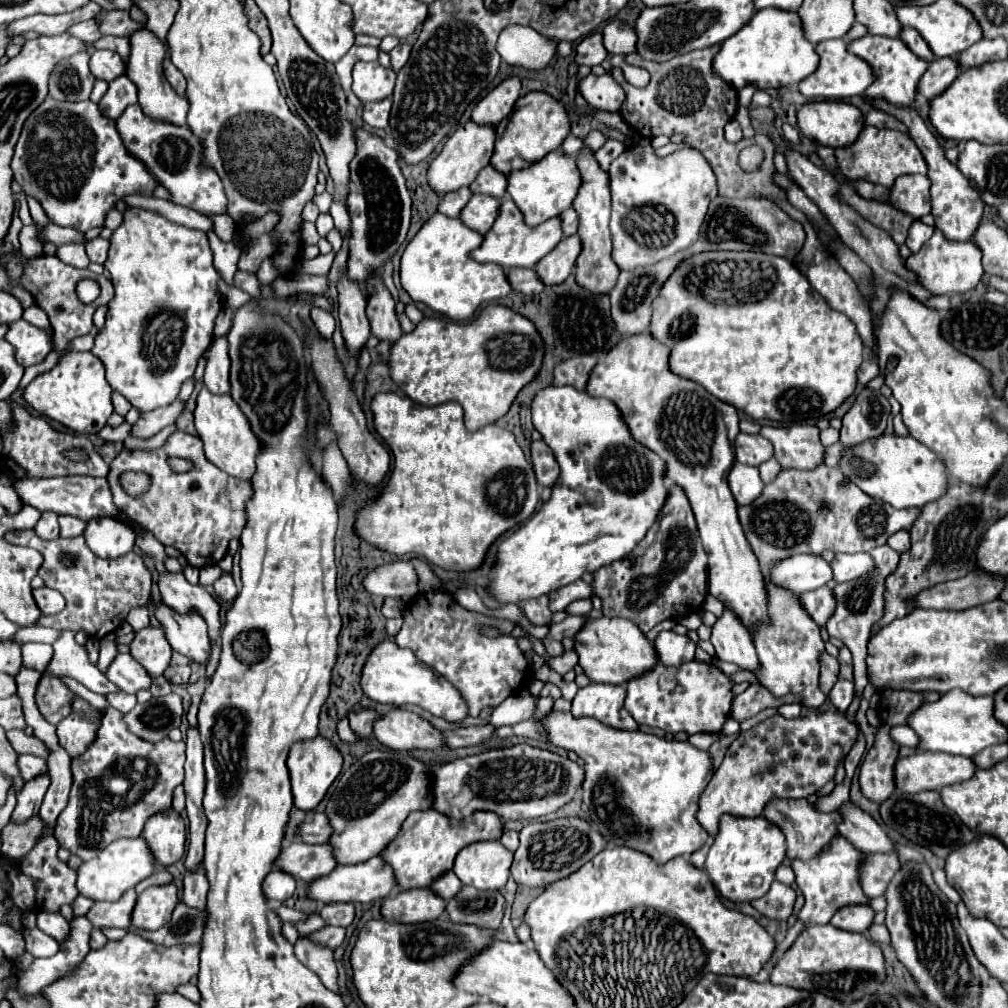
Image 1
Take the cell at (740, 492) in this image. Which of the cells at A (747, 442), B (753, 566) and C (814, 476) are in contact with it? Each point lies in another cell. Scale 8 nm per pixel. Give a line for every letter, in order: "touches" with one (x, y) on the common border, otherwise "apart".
A: touches (746, 464)
B: touches (728, 484)
C: touches (754, 498)

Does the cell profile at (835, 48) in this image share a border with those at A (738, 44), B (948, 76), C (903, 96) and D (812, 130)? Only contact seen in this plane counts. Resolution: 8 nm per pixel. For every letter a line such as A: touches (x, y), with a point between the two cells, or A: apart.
A: touches (815, 69)
B: apart
C: touches (866, 61)
D: touches (828, 98)

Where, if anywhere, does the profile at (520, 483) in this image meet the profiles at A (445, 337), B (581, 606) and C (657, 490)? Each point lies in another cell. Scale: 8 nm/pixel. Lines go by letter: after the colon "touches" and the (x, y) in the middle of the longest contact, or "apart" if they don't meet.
A: touches (449, 401)
B: apart
C: touches (533, 513)

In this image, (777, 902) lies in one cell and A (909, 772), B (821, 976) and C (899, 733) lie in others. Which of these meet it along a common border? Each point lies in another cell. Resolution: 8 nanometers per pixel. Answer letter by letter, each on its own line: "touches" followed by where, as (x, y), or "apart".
A: apart
B: apart
C: apart

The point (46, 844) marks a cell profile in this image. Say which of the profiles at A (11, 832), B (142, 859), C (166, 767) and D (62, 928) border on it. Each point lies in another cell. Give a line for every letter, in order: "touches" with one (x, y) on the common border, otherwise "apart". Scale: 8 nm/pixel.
A: touches (33, 847)
B: touches (76, 882)
C: touches (55, 837)
D: touches (47, 910)

